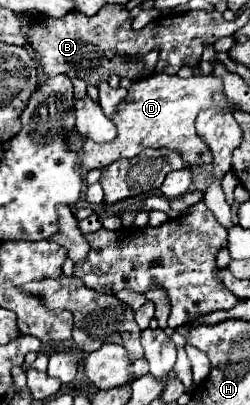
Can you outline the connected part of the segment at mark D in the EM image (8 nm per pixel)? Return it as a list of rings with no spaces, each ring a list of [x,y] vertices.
[[[154,74],[144,80],[136,80],[128,88],[128,96],[124,98],[124,106],[116,112],[116,118],[112,118],[118,136],[112,142],[96,144],[92,138],[82,136],[82,168],[88,170],[102,170],[108,164],[120,160],[120,158],[132,158],[140,154],[144,148],[168,148],[176,150],[180,158],[188,164],[210,164],[212,154],[208,152],[208,146],[200,140],[194,128],[194,120],[198,112],[212,102],[214,94],[222,94],[222,80],[216,76],[190,76],[190,78],[178,78],[168,74]]]

